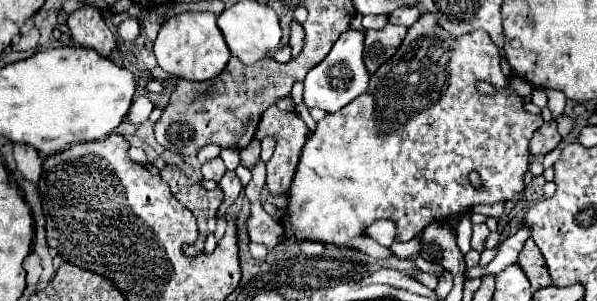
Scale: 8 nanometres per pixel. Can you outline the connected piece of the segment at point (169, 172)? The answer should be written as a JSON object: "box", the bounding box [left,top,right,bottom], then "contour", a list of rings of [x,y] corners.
{"box":[160,165,224,257],"contour":[[[166,165],[160,169],[160,177],[168,183],[174,197],[196,216],[199,237],[196,243],[182,247],[184,255],[196,257],[202,253],[206,237],[215,231],[216,209],[222,203],[224,195],[220,189],[206,190],[194,183],[175,165]]]}

